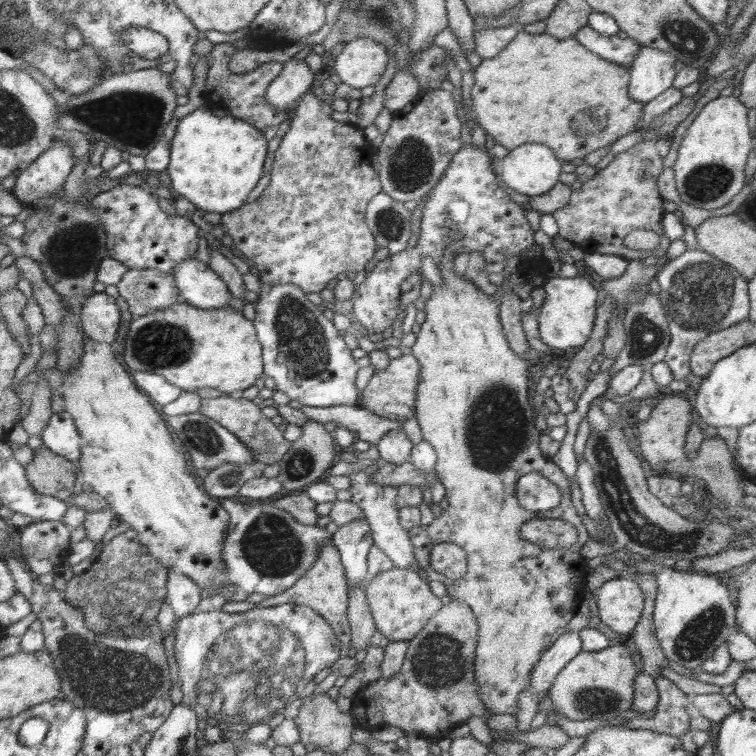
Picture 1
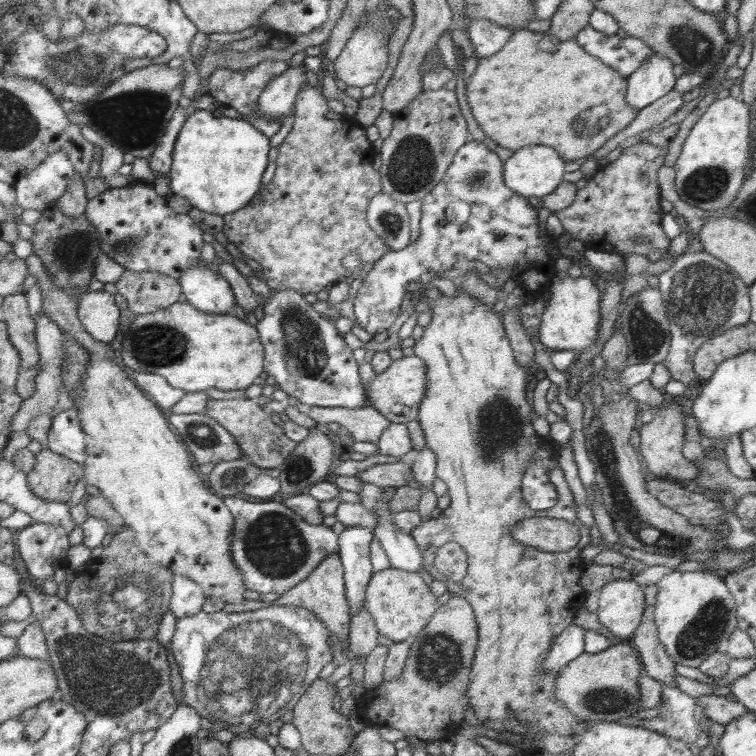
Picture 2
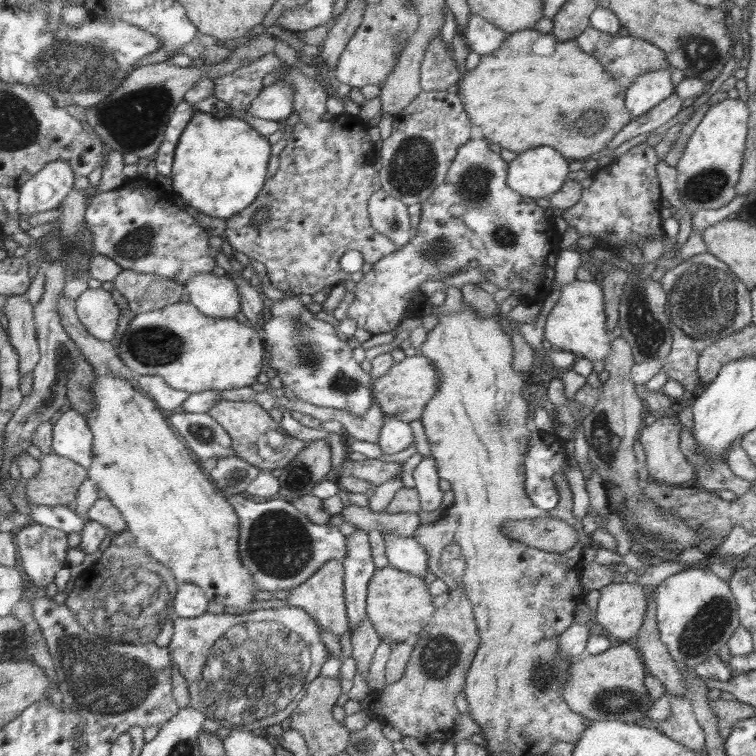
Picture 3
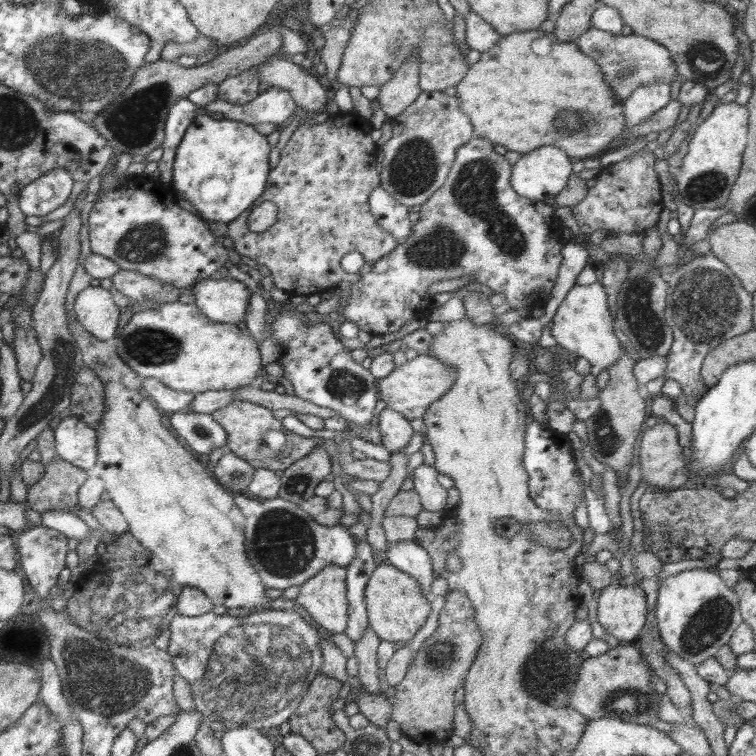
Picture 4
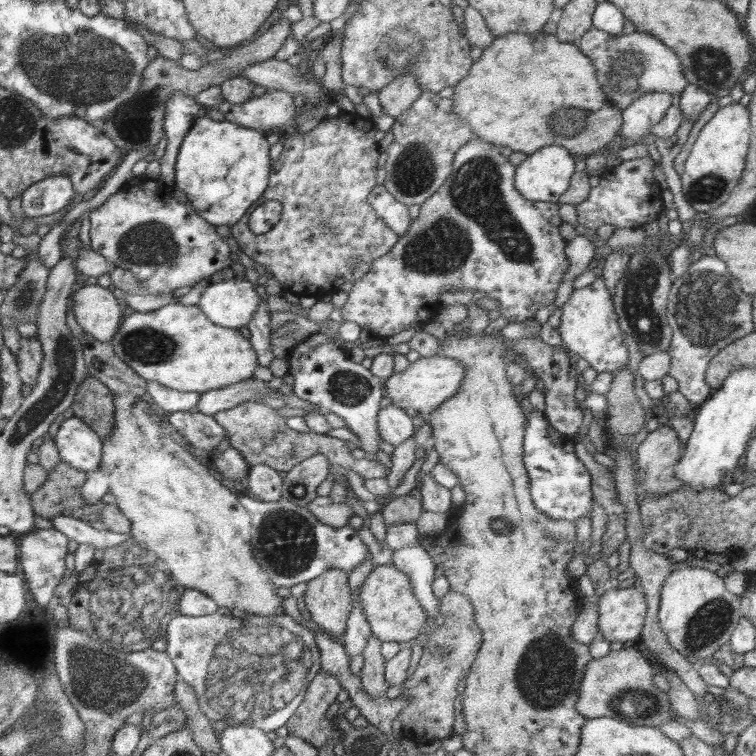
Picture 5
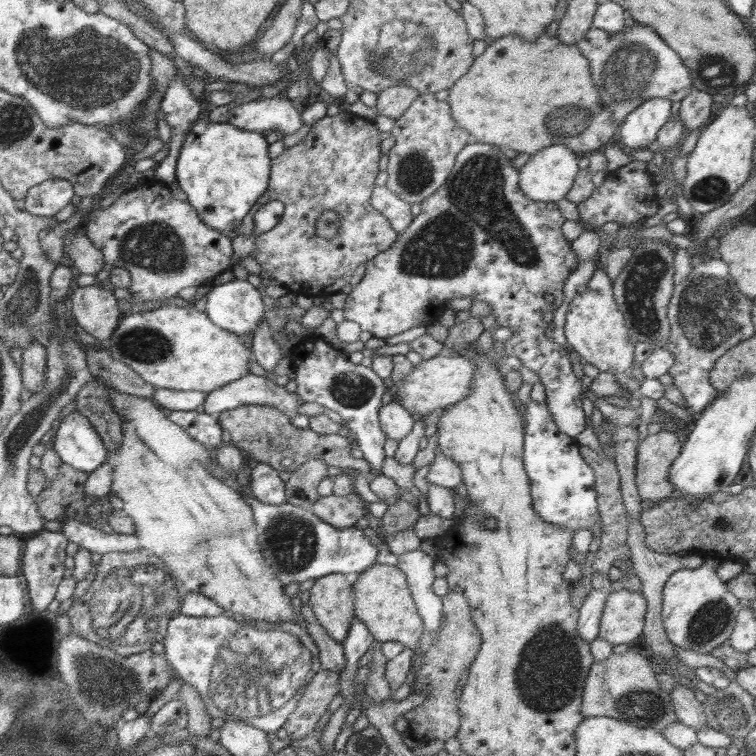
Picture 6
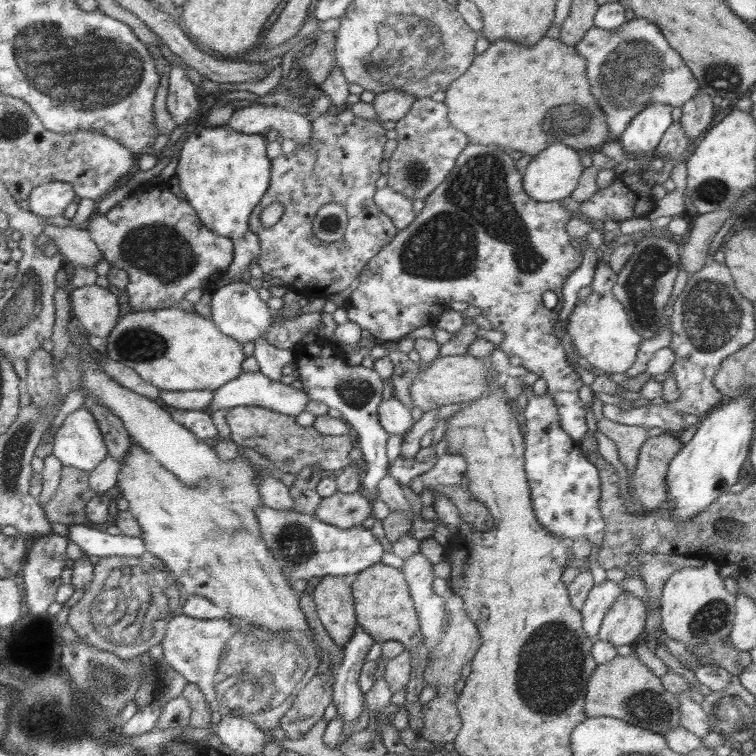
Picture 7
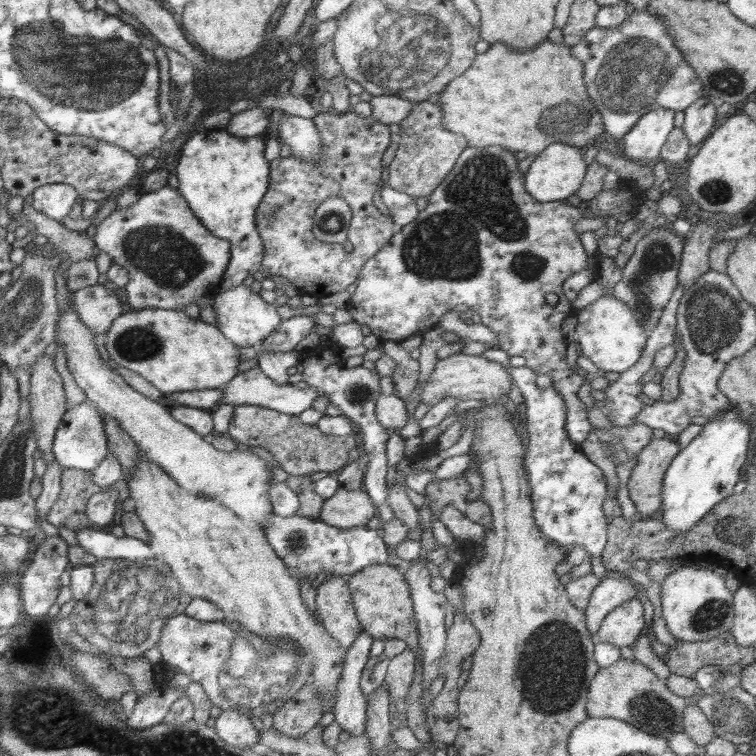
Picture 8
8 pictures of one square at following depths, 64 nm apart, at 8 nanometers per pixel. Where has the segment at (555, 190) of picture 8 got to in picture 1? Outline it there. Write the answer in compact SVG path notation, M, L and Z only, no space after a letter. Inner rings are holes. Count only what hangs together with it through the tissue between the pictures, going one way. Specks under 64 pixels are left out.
M524 144L502 158L502 182L526 196L546 194L560 180L562 162L548 146Z

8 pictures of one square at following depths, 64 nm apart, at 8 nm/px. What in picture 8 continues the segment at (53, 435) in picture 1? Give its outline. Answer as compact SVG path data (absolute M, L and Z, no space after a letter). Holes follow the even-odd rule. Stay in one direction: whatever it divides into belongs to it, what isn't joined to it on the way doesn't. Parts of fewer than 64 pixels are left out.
M88 401L72 406L64 414L55 433L53 452L55 462L61 468L94 471L108 455L108 442L105 434L105 419L103 412Z

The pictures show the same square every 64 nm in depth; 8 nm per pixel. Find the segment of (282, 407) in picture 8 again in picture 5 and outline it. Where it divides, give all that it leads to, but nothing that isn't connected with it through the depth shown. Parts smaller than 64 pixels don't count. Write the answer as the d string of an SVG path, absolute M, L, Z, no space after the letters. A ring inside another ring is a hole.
M252 376L224 388L200 393L200 401L194 410L213 416L216 412L235 408L244 402L262 401L262 398L266 398L272 392L268 381L262 381Z

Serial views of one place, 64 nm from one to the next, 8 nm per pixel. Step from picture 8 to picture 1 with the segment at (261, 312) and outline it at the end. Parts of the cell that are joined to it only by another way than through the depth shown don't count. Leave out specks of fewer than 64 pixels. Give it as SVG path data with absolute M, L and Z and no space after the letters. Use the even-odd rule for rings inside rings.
M194 257L172 268L178 292L186 303L202 310L228 307L231 292L228 285L206 263Z

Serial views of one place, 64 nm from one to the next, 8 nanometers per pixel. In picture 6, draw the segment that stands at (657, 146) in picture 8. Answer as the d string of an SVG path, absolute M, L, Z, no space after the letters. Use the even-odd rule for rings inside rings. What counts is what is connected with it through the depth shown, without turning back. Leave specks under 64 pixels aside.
M650 98L626 116L616 140L625 150L655 148L658 130L670 118L671 102L666 98Z

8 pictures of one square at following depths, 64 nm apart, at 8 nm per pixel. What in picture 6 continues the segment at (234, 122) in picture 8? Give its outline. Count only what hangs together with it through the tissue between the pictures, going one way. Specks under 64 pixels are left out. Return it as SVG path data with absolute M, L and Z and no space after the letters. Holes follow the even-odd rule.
M281 94L264 100L250 101L237 105L228 111L227 122L240 128L258 133L279 131L282 136L290 136L304 128L301 108Z

